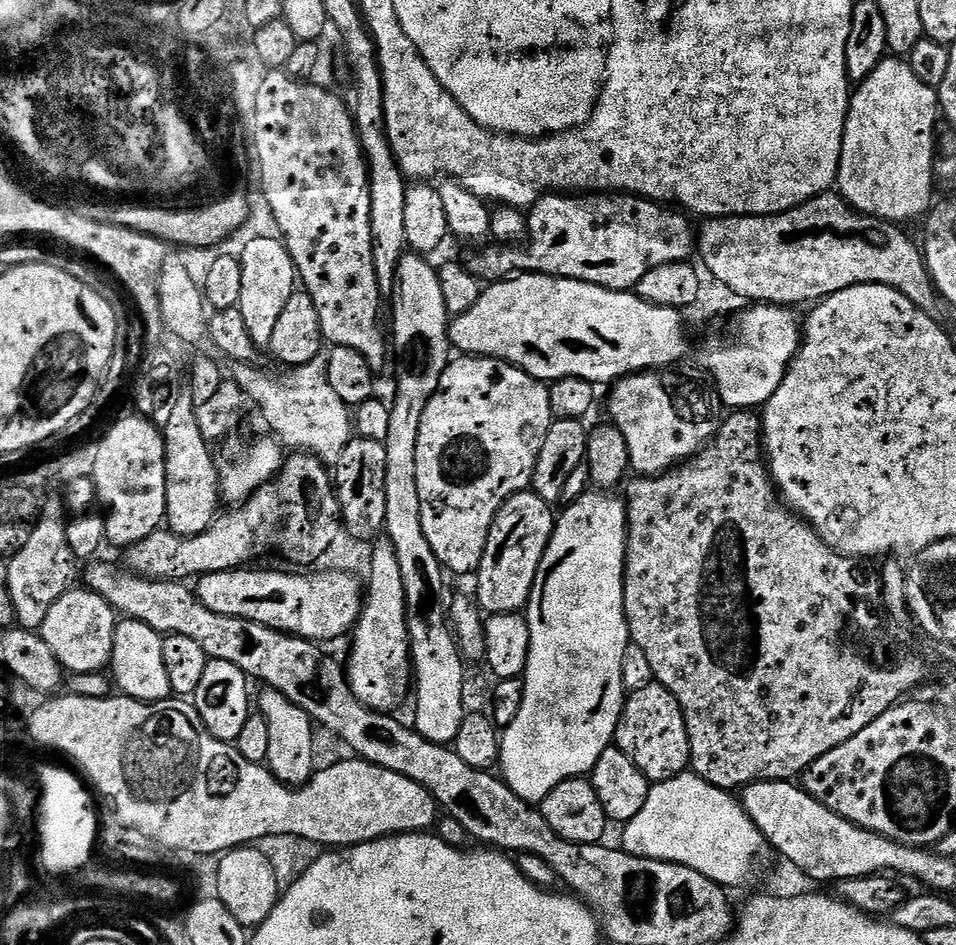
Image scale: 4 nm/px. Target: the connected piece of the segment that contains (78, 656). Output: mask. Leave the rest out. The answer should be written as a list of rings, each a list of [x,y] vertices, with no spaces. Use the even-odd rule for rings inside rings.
[[[76,586],[72,591],[62,594],[54,606],[50,606],[50,614],[46,614],[46,622],[38,629],[38,634],[54,650],[61,669],[72,672],[100,672],[109,667],[114,646],[114,634],[118,623],[118,614],[96,592],[88,591],[87,587]]]

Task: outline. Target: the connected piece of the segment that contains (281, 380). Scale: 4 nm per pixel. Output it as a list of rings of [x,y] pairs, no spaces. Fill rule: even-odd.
[[[327,355],[315,356],[310,362],[285,371],[285,376],[264,376],[257,365],[243,360],[229,361],[227,366],[227,375],[253,405],[264,411],[264,420],[272,427],[271,435],[285,449],[316,456],[328,466],[336,465],[342,450],[354,439],[354,416],[330,386]]]

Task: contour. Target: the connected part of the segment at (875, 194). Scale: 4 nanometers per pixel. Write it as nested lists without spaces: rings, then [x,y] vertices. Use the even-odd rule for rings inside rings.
[[[885,58],[865,80],[855,85],[856,93],[847,101],[848,116],[842,138],[840,169],[836,175],[839,195],[856,211],[866,216],[876,216],[897,226],[907,225],[907,220],[919,221],[934,203],[934,165],[938,151],[937,89],[926,86],[904,58]]]

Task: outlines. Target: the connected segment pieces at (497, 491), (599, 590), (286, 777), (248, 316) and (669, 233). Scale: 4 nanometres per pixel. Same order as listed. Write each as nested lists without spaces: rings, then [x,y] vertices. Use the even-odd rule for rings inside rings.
[[[461,355],[449,363],[442,374],[442,382],[438,382],[438,390],[430,398],[426,406],[426,414],[422,414],[422,427],[418,429],[418,498],[422,498],[422,534],[426,534],[426,542],[430,542],[430,550],[444,565],[449,573],[475,573],[482,562],[482,554],[486,550],[486,538],[490,534],[490,526],[498,514],[498,510],[514,494],[529,491],[534,466],[538,462],[538,450],[542,450],[542,442],[546,442],[546,434],[554,419],[550,410],[549,385],[533,378],[528,372],[508,364],[504,360],[489,360],[487,356]]]
[[[589,490],[584,495],[579,496],[573,504],[567,505],[559,513],[556,521],[556,529],[552,532],[550,542],[546,546],[546,554],[538,566],[538,574],[534,578],[534,586],[530,590],[526,615],[530,626],[530,654],[528,655],[528,665],[523,674],[524,697],[522,698],[522,710],[518,710],[518,718],[510,722],[510,726],[503,729],[500,738],[500,762],[498,765],[499,775],[504,783],[518,794],[528,804],[536,806],[540,801],[558,786],[567,780],[584,778],[591,773],[593,766],[602,758],[602,754],[613,747],[616,739],[616,727],[620,721],[620,715],[624,709],[626,699],[626,687],[624,688],[624,659],[630,652],[630,637],[628,634],[628,623],[624,613],[624,559],[628,549],[628,509],[625,501],[620,500],[603,490]]]
[[[265,687],[260,697],[255,697],[254,704],[258,707],[258,714],[266,718],[266,726],[270,729],[270,746],[266,749],[266,767],[273,772],[282,783],[289,786],[299,786],[308,783],[312,773],[317,771],[316,764],[316,732],[314,722],[286,694],[278,690]]]
[[[280,238],[255,239],[246,246],[239,261],[242,266],[242,298],[238,307],[246,321],[246,330],[250,330],[250,338],[254,338],[257,349],[264,350],[274,335],[274,326],[278,323],[286,302],[290,302],[292,293],[297,291],[296,267]]]
[[[549,194],[532,205],[527,213],[528,252],[523,252],[525,249],[520,246],[484,246],[473,251],[476,253],[466,260],[466,267],[480,282],[495,282],[517,274],[539,272],[541,276],[581,280],[615,292],[632,290],[638,282],[642,282],[645,274],[650,274],[650,270],[658,266],[683,264],[693,259],[698,248],[698,236],[694,224],[692,228],[687,220],[689,217],[679,214],[684,215],[669,210],[663,203],[631,194]]]

